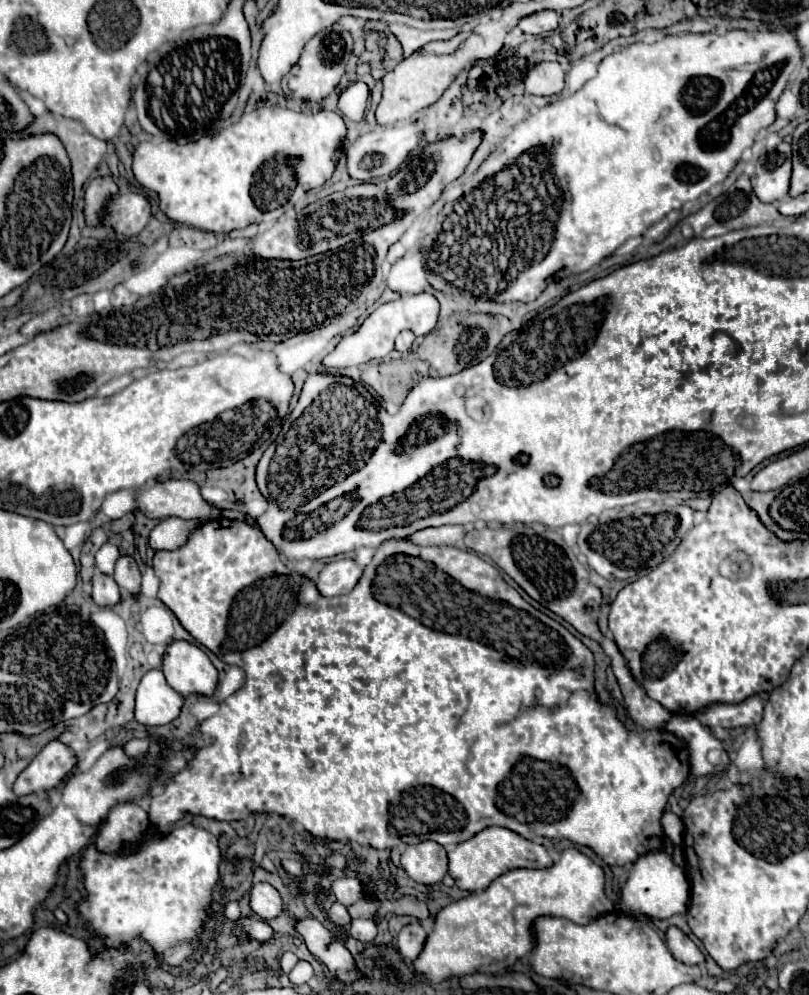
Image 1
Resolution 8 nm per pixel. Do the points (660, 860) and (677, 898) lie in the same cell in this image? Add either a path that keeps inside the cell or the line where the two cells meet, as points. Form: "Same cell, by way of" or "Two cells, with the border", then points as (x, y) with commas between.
Same cell, by way of (667, 879)

